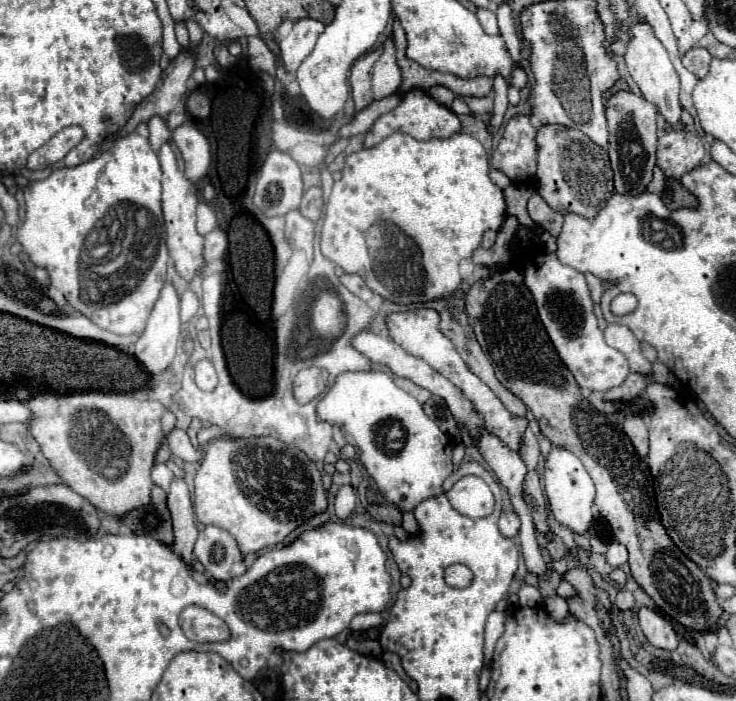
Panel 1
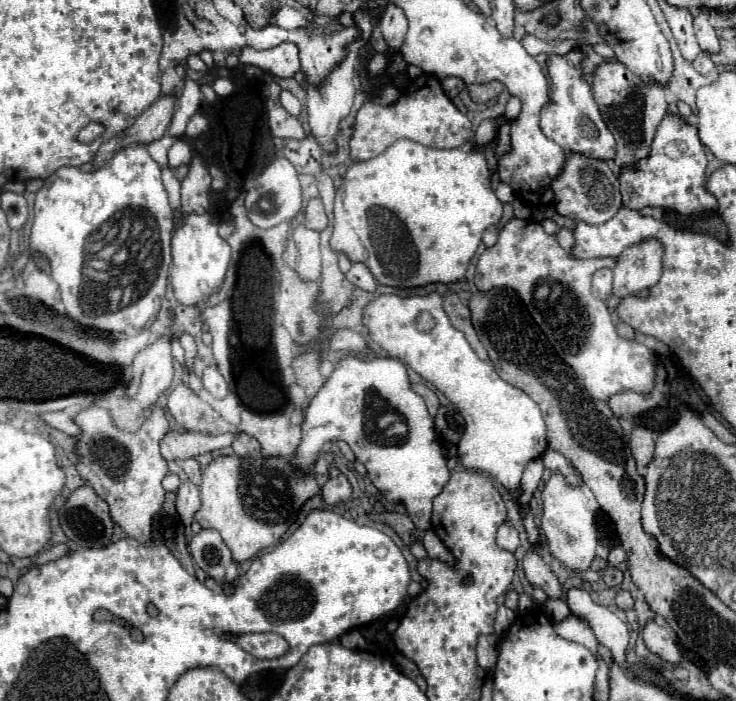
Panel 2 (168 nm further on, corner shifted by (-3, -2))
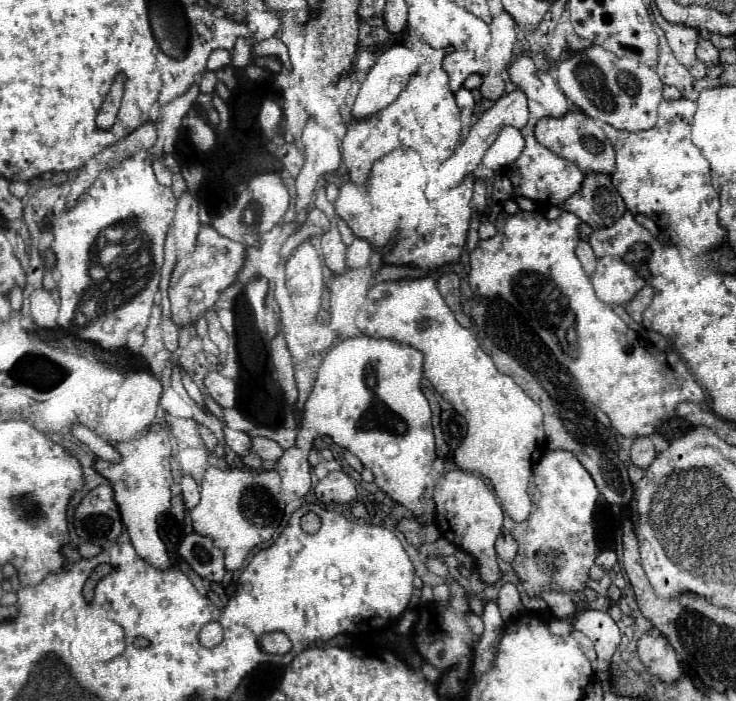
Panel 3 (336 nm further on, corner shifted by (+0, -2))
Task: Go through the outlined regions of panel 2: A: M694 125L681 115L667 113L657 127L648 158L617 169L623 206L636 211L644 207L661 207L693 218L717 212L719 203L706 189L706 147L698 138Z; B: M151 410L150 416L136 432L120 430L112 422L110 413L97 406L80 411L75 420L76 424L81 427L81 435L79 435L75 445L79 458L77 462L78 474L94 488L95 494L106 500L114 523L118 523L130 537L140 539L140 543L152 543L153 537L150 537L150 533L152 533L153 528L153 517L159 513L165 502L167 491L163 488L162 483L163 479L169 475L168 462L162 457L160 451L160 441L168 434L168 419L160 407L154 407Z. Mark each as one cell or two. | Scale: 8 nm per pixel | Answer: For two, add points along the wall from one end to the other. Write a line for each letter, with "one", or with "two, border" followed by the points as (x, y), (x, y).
A: one
B: one

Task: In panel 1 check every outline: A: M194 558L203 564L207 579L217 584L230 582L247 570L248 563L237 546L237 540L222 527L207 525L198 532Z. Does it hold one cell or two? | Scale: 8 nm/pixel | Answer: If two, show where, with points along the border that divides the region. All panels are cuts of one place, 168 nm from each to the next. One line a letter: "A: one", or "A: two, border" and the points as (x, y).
A: one

